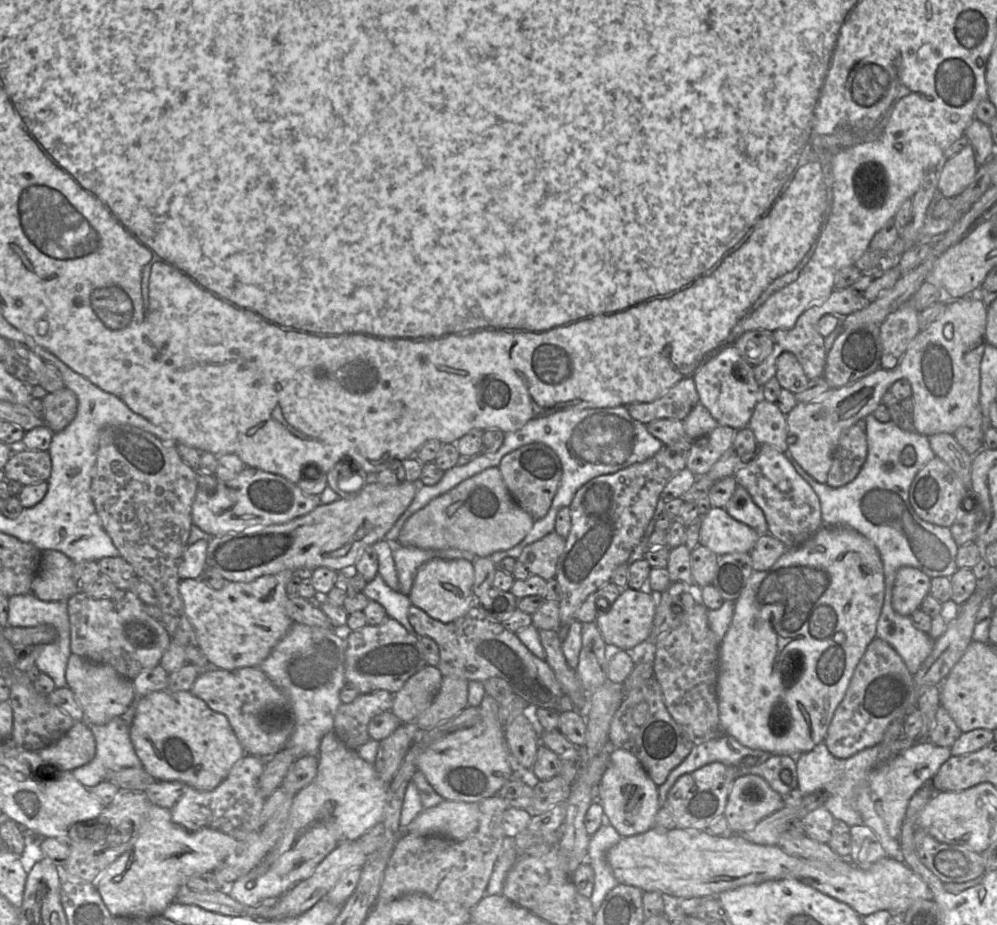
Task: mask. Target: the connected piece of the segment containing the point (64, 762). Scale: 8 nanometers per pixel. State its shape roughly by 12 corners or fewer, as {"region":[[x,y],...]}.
{"region":[[77,721],[38,754],[72,771],[95,757],[96,739]]}

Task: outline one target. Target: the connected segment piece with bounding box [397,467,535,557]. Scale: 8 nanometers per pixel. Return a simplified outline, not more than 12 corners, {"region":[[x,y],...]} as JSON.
{"region":[[500,469],[413,514],[397,543],[489,557],[534,522]]}

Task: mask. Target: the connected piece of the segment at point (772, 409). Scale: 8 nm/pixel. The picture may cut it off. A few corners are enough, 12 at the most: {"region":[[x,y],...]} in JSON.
{"region":[[761,398],[747,427],[759,445],[788,450],[786,415]]}

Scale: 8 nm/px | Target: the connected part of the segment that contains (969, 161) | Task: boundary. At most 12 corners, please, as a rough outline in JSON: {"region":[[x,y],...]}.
{"region":[[968,144],[942,162],[938,194],[958,196],[976,172]]}

